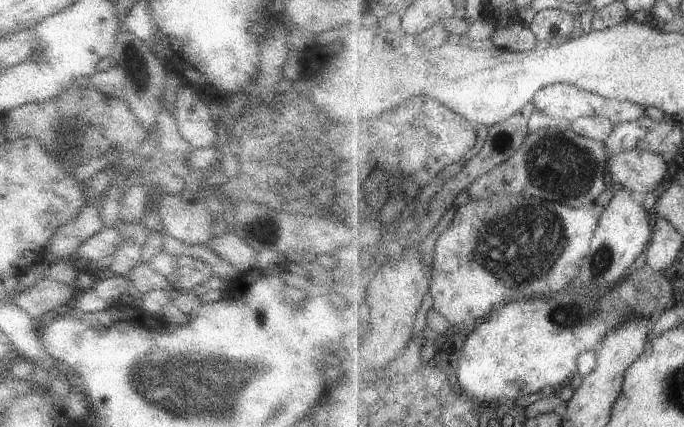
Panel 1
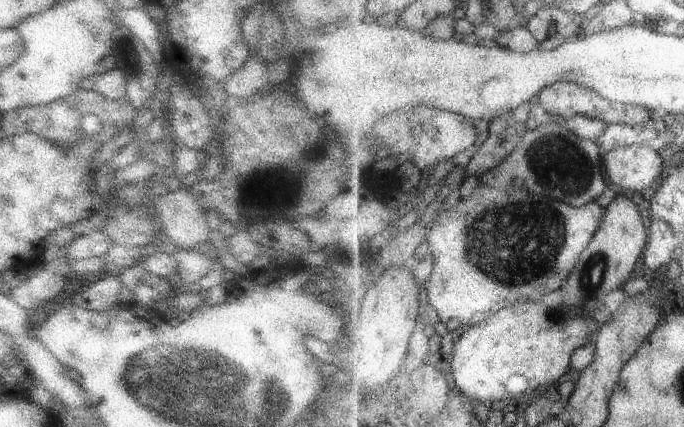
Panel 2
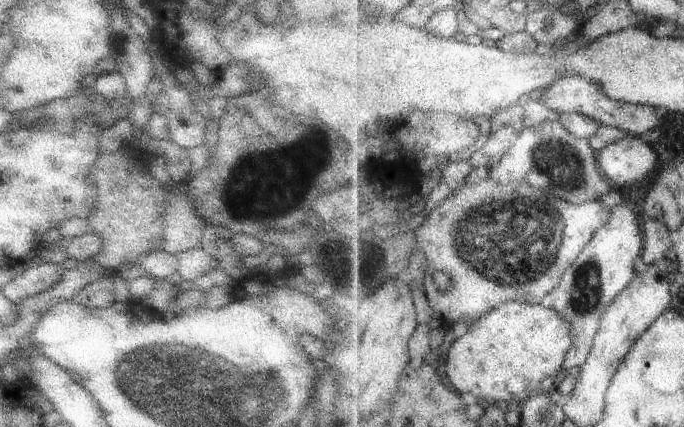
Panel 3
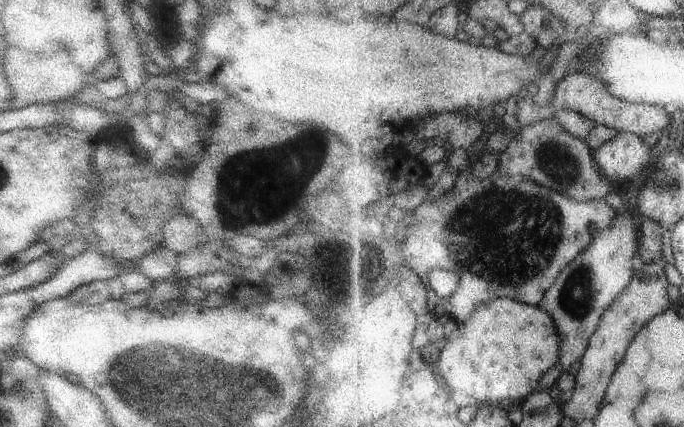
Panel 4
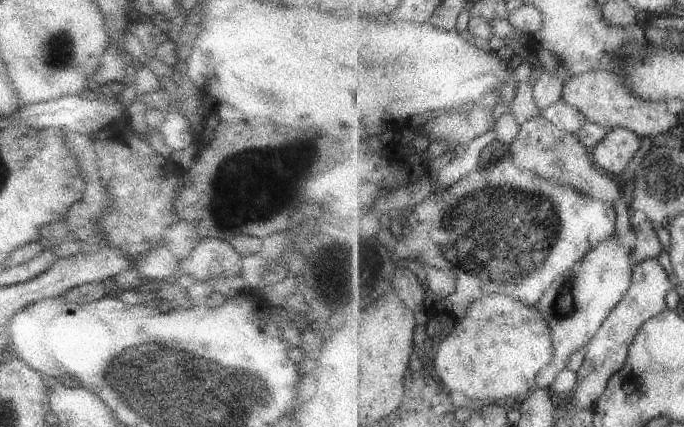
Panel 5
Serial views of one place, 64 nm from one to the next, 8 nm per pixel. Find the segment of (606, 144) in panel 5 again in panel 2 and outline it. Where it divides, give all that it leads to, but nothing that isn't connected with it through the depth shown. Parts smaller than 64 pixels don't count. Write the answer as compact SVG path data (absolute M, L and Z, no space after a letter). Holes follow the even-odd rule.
M642 144L620 146L604 157L604 172L612 187L619 191L644 190L656 182L664 168L656 150Z

